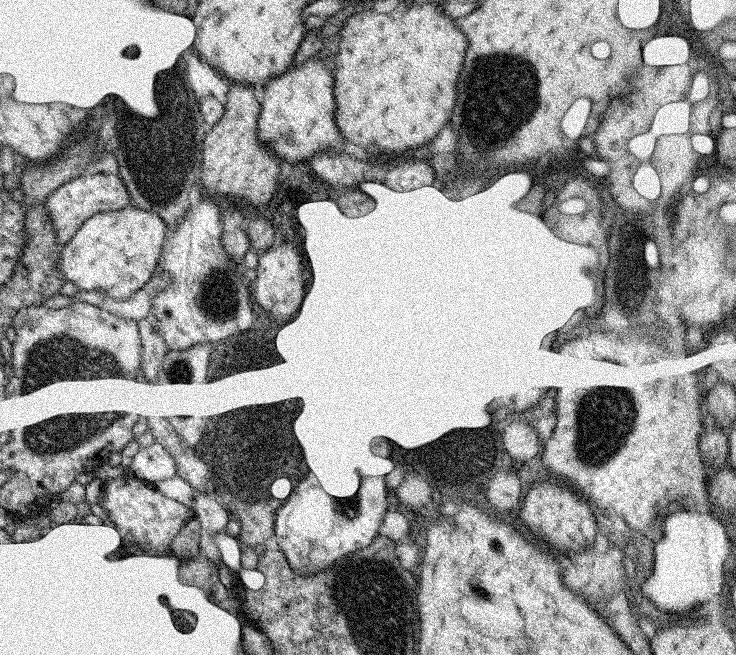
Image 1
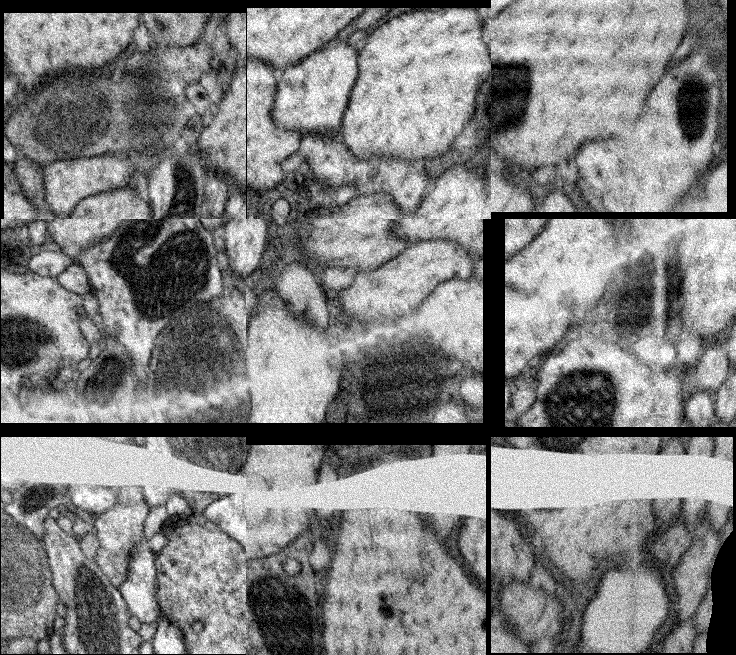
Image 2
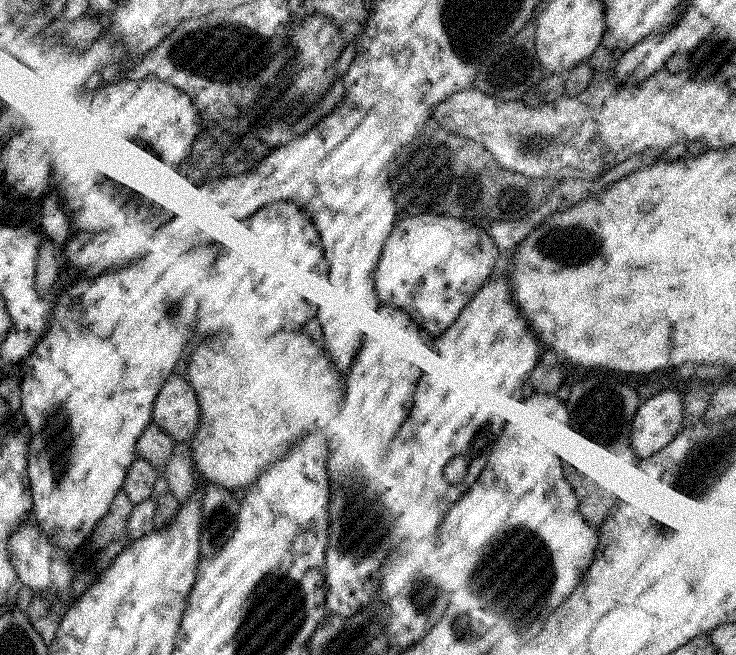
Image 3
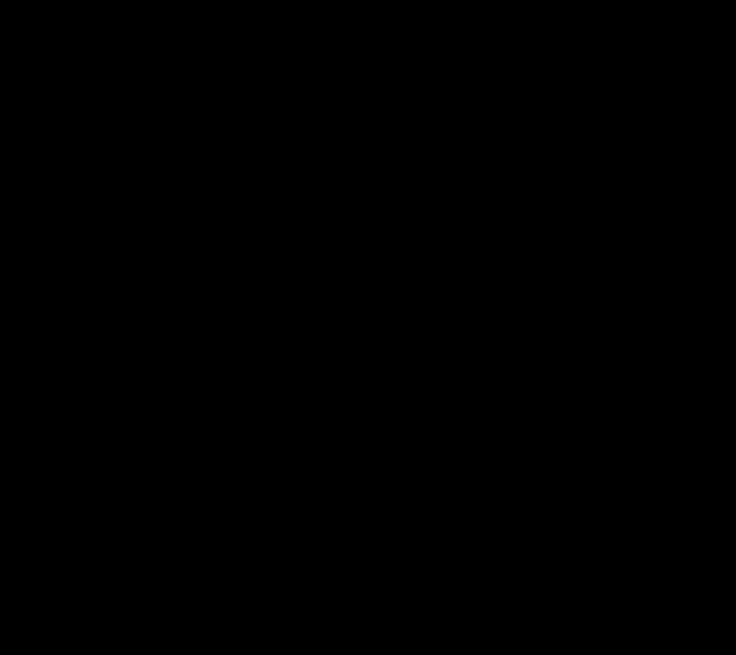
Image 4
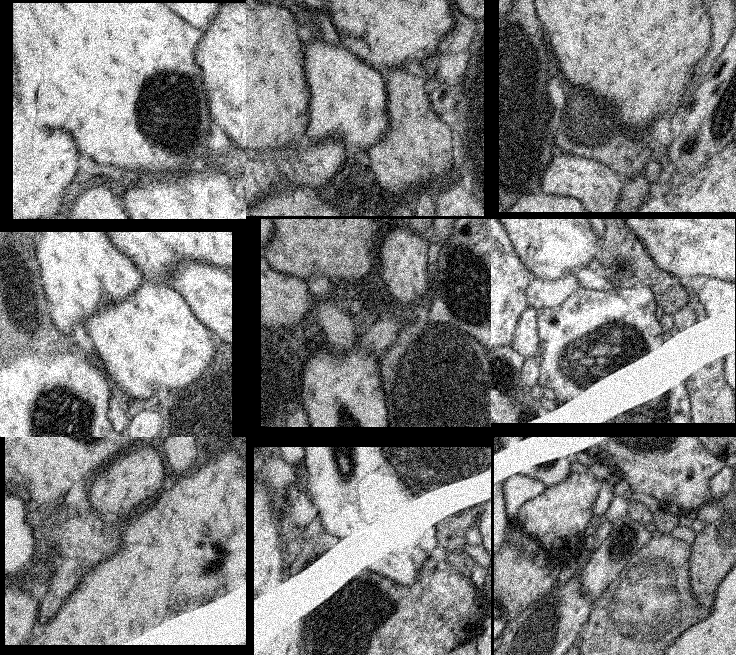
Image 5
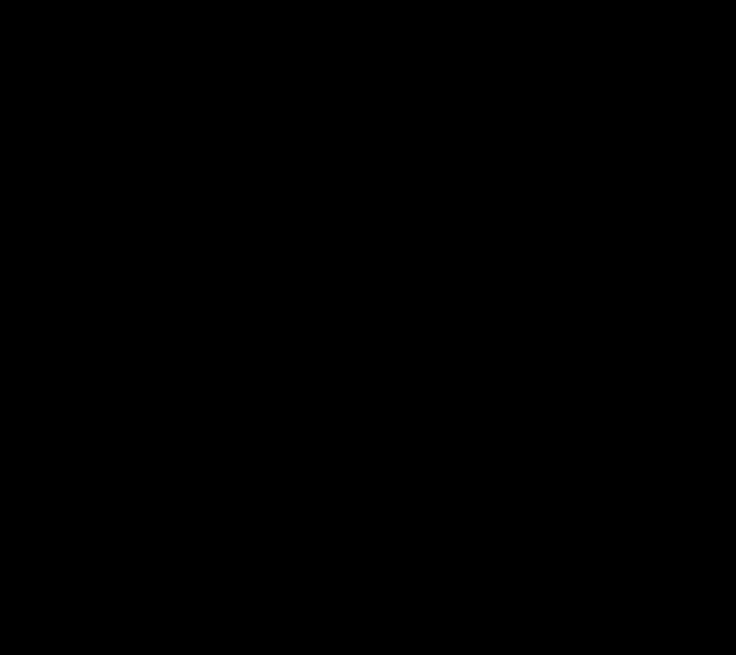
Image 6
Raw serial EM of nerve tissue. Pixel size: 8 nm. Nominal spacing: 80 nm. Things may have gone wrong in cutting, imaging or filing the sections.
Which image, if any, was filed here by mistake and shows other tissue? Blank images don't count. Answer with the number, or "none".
3

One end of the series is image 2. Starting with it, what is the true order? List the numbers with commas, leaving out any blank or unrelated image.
2, 5, 1

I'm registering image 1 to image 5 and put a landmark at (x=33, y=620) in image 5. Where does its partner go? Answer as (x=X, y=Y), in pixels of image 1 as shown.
(x=654, y=649)

